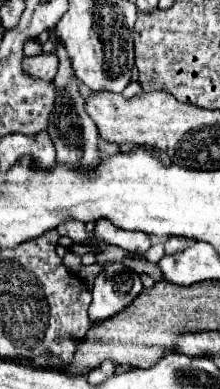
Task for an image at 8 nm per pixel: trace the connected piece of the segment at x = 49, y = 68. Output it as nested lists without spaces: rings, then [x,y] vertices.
[[[38,54],[38,56],[24,56],[22,68],[28,76],[40,80],[52,80],[58,72],[58,56],[56,54]]]

